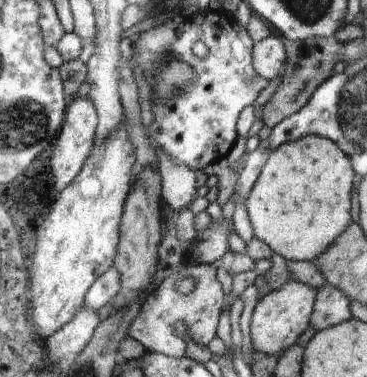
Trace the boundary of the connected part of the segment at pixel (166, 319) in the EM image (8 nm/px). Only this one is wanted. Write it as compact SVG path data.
M197 263L183 273L193 278L193 289L188 294L179 293L174 280L166 278L153 293L148 292L143 298L141 311L130 326L129 334L150 352L166 354L166 340L170 340L174 334L174 324L178 322L186 324L187 334L199 345L208 344L216 336L218 316L224 308L224 290L216 280L216 266Z

